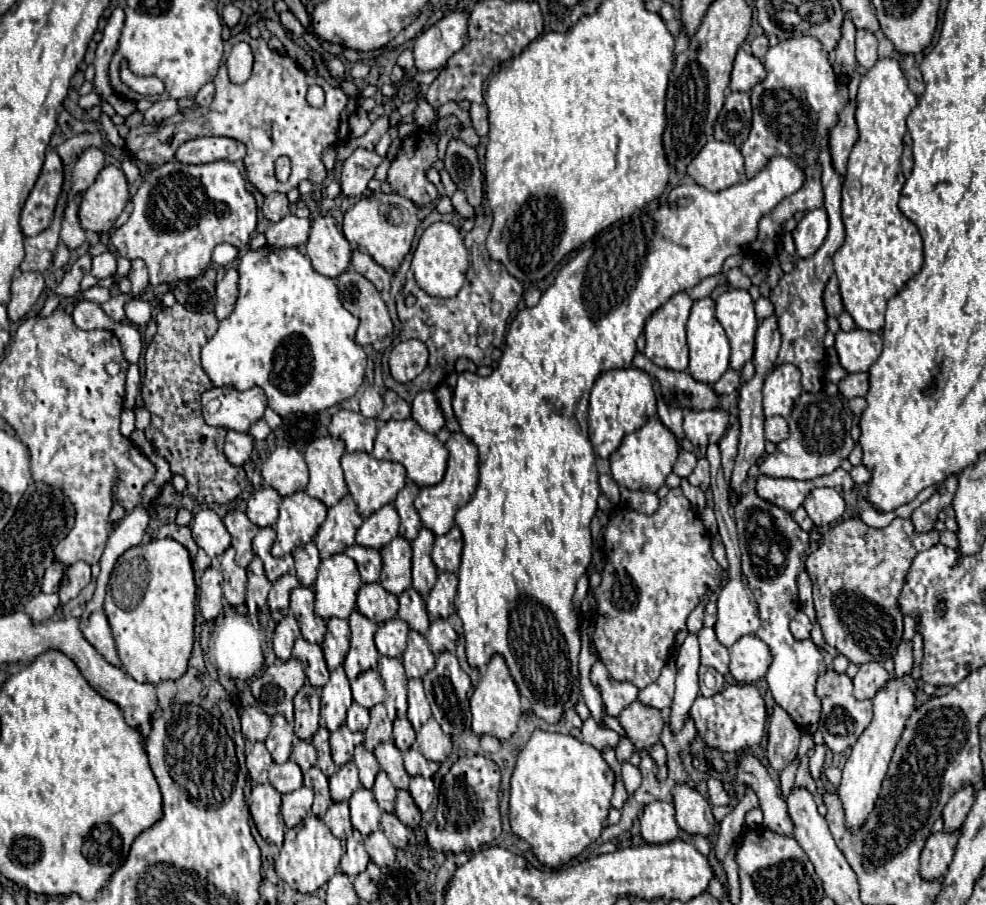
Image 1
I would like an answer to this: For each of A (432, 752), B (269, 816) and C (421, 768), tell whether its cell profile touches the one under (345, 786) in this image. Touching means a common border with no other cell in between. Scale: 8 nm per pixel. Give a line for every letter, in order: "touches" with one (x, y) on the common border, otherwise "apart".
A: apart
B: apart
C: apart

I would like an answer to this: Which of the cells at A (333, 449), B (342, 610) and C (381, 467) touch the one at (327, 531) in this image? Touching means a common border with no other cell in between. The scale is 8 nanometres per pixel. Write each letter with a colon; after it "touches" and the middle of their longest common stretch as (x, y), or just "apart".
A: touches (337, 501)
B: touches (332, 554)
C: touches (355, 504)

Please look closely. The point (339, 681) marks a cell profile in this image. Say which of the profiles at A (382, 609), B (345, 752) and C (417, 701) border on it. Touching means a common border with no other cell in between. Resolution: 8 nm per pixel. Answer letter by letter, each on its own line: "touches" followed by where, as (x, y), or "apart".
A: apart
B: touches (338, 728)
C: apart

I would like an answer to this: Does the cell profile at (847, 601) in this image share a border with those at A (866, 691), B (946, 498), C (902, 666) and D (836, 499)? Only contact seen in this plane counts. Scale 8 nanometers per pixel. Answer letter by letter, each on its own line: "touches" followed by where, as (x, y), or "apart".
A: touches (870, 662)
B: touches (915, 530)
C: touches (897, 649)
D: touches (831, 524)

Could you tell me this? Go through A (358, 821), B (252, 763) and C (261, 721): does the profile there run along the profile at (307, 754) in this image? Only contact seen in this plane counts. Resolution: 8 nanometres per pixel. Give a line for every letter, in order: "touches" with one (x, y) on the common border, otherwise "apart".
A: apart
B: apart
C: apart

